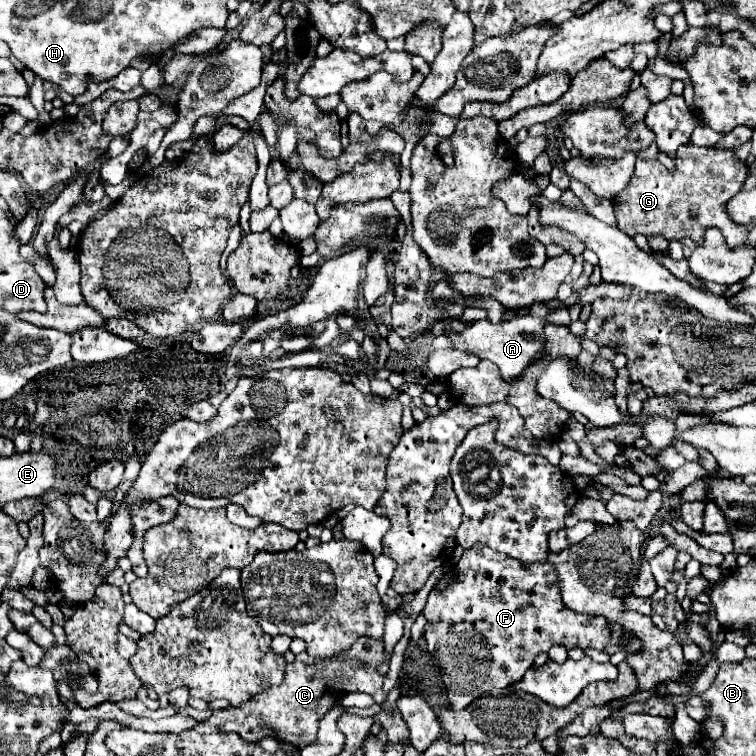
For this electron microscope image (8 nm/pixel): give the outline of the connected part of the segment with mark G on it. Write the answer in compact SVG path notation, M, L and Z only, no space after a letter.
M680 146L676 154L676 172L672 174L658 160L638 160L628 188L614 200L618 228L628 236L660 234L668 240L690 238L698 246L704 242L704 232L716 228L722 232L728 248L738 248L754 228L754 222L744 226L736 224L726 214L726 202L742 190L748 170L750 166L736 158L734 148L716 146Z

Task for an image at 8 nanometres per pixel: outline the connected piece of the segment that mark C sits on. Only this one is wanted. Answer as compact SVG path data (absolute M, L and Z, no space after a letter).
M362 636L360 640L356 640L350 650L346 652L340 652L332 658L318 658L312 666L306 666L302 662L292 662L286 666L286 674L284 674L284 680L280 686L272 686L260 694L264 696L252 696L252 700L244 702L242 706L234 708L234 706L228 706L224 710L218 710L214 712L208 720L202 720L196 724L196 732L200 734L208 734L208 732L236 732L240 736L244 736L244 740L248 742L260 742L262 738L274 738L278 742L288 742L288 744L294 744L296 748L304 748L308 744L312 744L316 740L316 732L318 732L318 720L336 704L336 700L342 696L342 694L350 693L353 691L368 692L368 694L374 694L378 688L382 688L382 682L384 682L384 676L378 674L378 666L386 662L386 648L384 648L384 642L382 640L374 640L370 636Z

